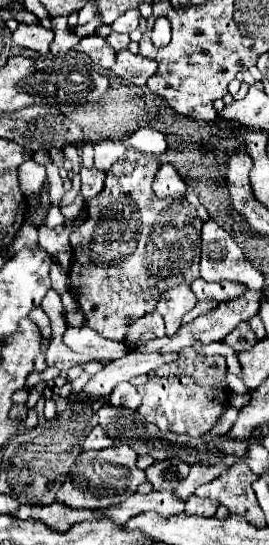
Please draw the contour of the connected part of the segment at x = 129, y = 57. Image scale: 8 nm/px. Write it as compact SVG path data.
M121 50L117 54L117 62L111 68L117 76L129 80L135 86L145 86L147 80L151 78L151 74L155 74L157 70L157 62L149 60L141 54L133 54L129 50Z

